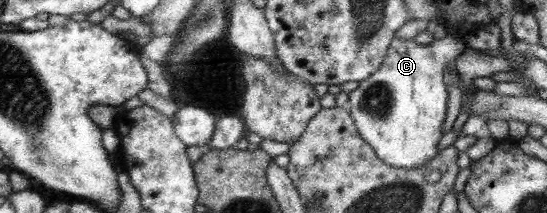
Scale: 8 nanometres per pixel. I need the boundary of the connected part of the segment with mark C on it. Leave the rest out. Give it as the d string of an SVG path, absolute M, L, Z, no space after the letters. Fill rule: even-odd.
M448 35L442 40L426 46L416 44L412 39L397 40L394 38L386 54L385 62L369 78L359 81L356 89L350 91L348 101L350 114L356 124L358 135L373 148L376 156L383 163L403 169L416 169L437 157L436 145L442 134L441 124L446 112L446 89L444 86L444 66L453 63L454 59L462 55L464 41Z

